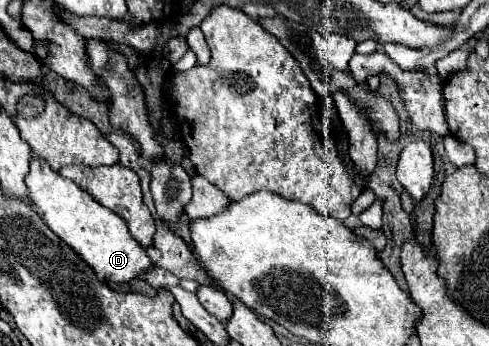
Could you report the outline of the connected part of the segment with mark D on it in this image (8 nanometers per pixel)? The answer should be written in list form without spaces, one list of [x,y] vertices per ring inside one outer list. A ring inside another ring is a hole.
[[[35,153],[31,157],[31,171],[25,179],[25,185],[27,197],[37,215],[57,237],[61,237],[83,257],[85,263],[89,263],[97,271],[97,277],[101,281],[131,281],[143,269],[151,267],[151,259],[147,257],[145,249],[131,239],[127,223],[119,215],[109,211],[107,207],[101,207],[93,197],[89,197],[89,193],[85,193],[73,181],[61,177],[49,167],[45,159]]]

